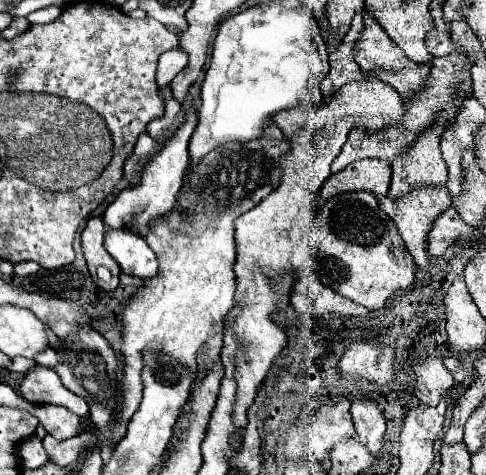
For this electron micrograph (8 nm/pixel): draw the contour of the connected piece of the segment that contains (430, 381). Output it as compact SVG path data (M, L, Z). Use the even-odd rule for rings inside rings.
M429 355L415 367L417 383L415 383L415 397L429 407L437 407L439 401L449 399L451 391L455 389L455 379L443 365L443 361L435 355Z

